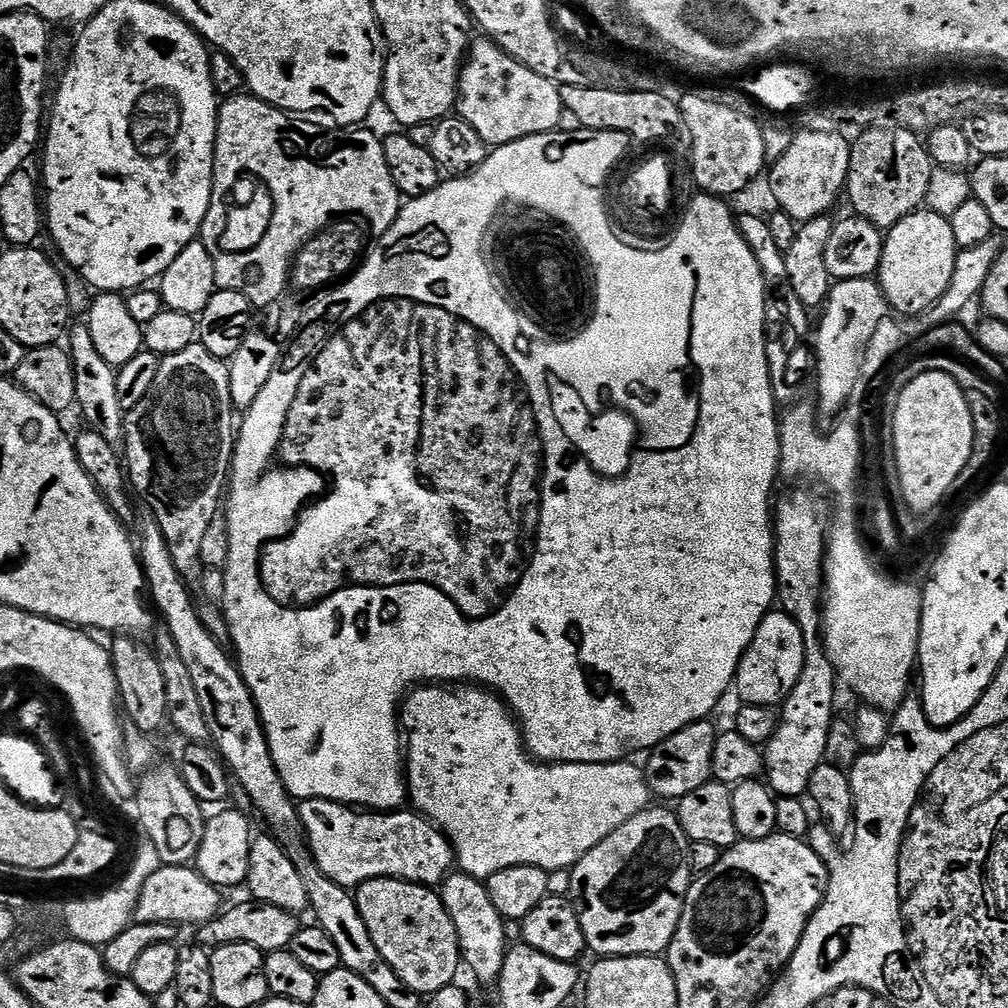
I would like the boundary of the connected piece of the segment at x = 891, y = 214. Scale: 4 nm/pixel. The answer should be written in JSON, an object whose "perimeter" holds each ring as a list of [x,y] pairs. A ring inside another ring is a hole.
{"perimeter":[[[872,126],[868,130],[869,132],[862,133],[857,140],[851,141],[852,153],[848,167],[846,200],[848,196],[849,202],[852,203],[851,211],[855,215],[861,216],[863,220],[869,220],[875,228],[887,230],[902,222],[902,218],[917,211],[927,201],[934,161],[928,155],[925,141],[915,132],[897,126]]]}

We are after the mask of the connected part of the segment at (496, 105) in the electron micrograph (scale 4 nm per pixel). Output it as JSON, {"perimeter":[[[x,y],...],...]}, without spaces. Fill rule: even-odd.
{"perimeter":[[[480,39],[484,40],[478,41],[477,44],[475,41],[470,48],[470,63],[467,65],[458,97],[459,116],[470,122],[489,146],[503,146],[534,134],[557,131],[560,127],[560,115],[565,110],[560,88],[549,77],[504,52],[491,39]]]}

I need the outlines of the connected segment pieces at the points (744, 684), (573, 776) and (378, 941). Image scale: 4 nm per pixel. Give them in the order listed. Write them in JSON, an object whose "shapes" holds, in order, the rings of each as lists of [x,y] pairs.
{"shapes":[[[[773,610],[758,626],[752,645],[740,659],[734,681],[741,701],[754,706],[780,706],[794,690],[804,665],[804,635],[793,616],[783,610]]],[[[420,686],[411,693],[406,704],[406,720],[412,723],[412,752],[410,748],[410,778],[414,787],[415,807],[427,816],[440,830],[446,833],[462,854],[463,871],[484,882],[489,876],[498,874],[510,866],[534,866],[542,871],[557,872],[559,868],[571,869],[594,846],[598,846],[618,826],[630,822],[639,812],[649,807],[651,796],[654,796],[645,769],[636,764],[628,764],[627,759],[616,760],[613,764],[546,764],[537,762],[526,751],[522,729],[507,704],[495,692],[483,686]]],[[[378,878],[364,881],[355,889],[354,895],[357,908],[369,927],[374,945],[408,990],[419,994],[433,994],[457,979],[456,971],[462,968],[460,935],[456,932],[456,924],[452,921],[452,915],[444,905],[439,891],[422,884],[411,884],[409,880]]]]}

